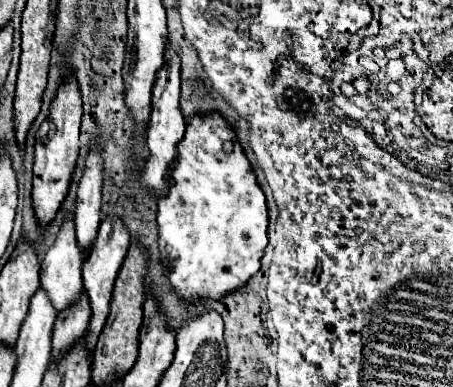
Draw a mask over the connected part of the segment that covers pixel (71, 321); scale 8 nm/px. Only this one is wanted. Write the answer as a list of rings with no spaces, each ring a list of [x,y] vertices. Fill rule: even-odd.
[[[83,291],[81,303],[77,303],[77,307],[69,307],[69,311],[61,311],[61,315],[57,317],[57,323],[53,329],[53,351],[51,351],[51,355],[59,357],[61,353],[65,353],[73,345],[73,339],[81,337],[81,331],[87,331],[89,315],[91,315],[89,297]]]

